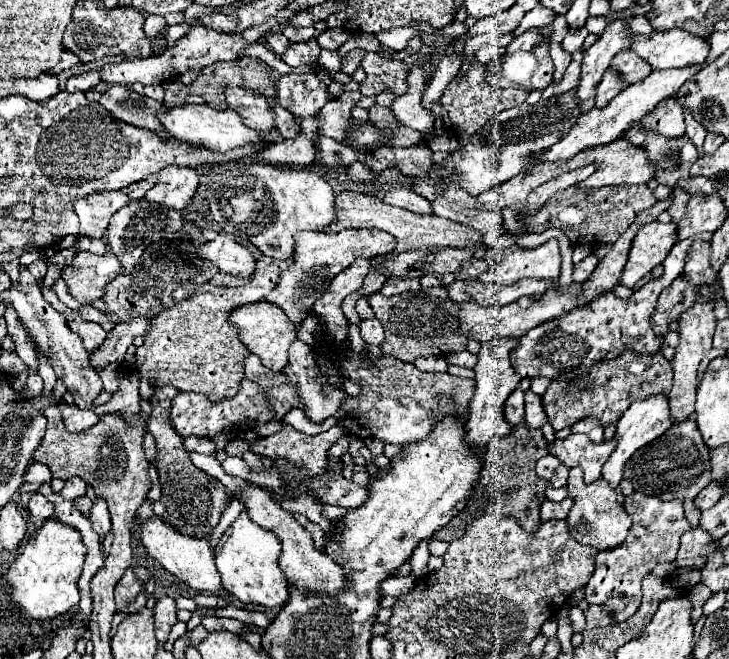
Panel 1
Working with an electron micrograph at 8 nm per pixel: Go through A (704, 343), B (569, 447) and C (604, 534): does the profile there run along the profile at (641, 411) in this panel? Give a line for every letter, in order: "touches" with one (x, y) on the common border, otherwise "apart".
A: touches (668, 410)
B: touches (608, 458)
C: touches (608, 482)

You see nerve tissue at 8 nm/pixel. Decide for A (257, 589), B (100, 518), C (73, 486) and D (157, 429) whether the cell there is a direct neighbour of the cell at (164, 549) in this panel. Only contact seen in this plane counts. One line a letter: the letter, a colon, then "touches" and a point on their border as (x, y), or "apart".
A: touches (217, 571)
B: apart
C: apart
D: touches (180, 532)

